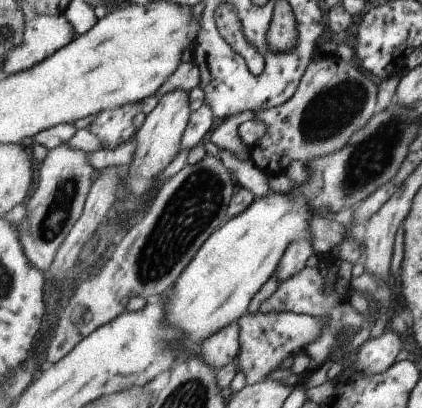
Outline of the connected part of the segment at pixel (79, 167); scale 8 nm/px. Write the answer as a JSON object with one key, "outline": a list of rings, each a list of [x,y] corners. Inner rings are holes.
{"outline":[[[64,143],[49,150],[38,172],[38,185],[28,201],[27,216],[17,227],[31,263],[49,271],[61,246],[83,215],[95,169],[89,163],[89,152]]]}

